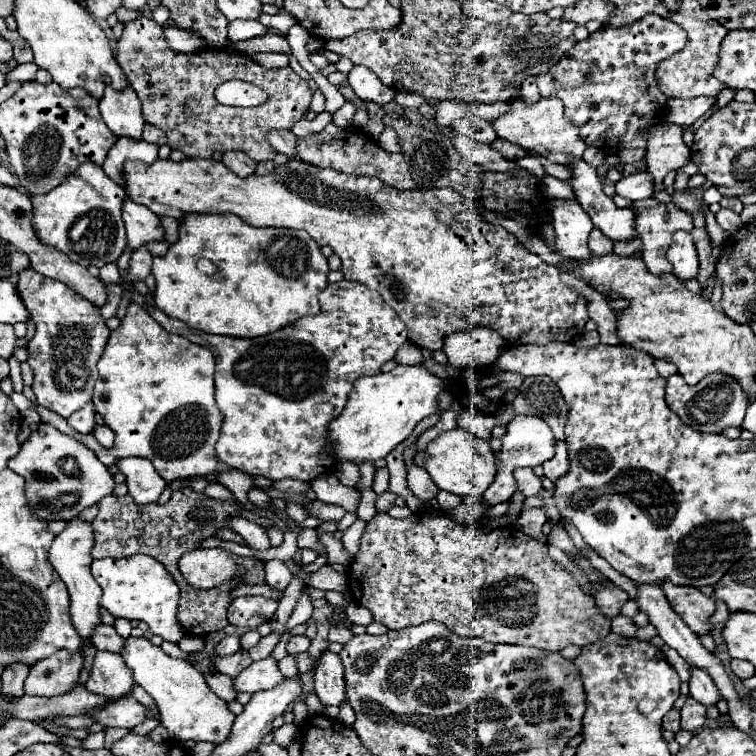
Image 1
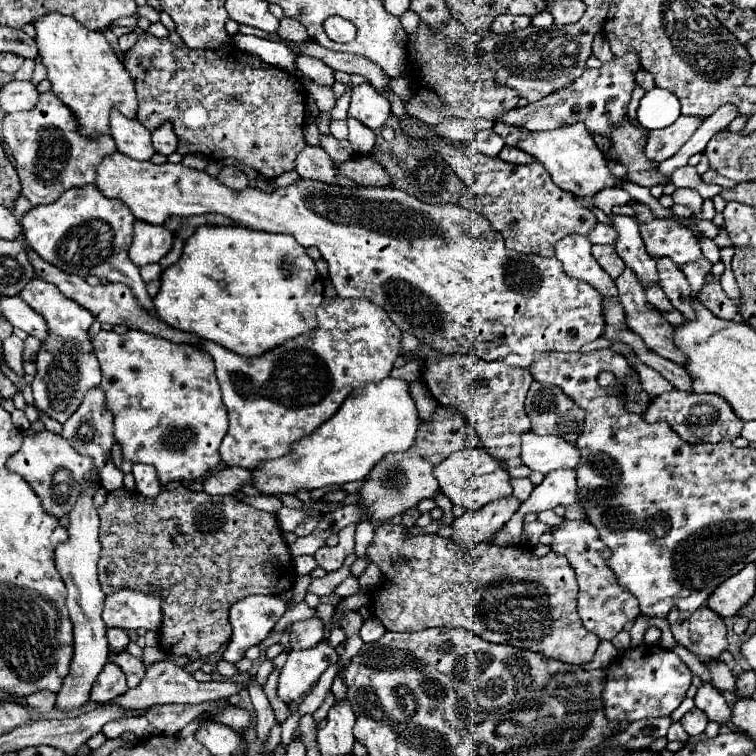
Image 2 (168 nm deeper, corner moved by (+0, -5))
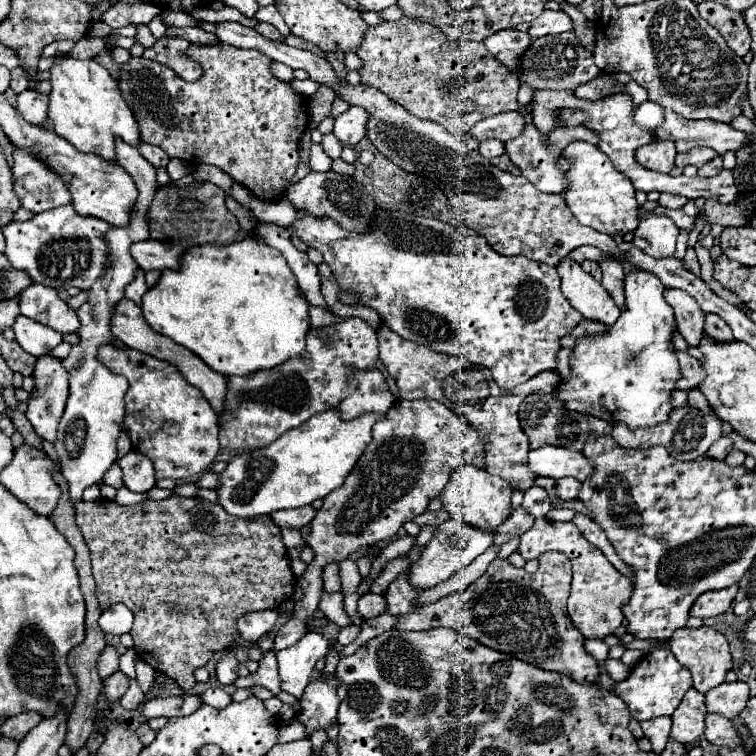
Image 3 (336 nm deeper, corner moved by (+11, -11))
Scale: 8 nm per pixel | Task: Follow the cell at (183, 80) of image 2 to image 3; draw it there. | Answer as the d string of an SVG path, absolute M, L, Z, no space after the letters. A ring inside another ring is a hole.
M222 42L214 46L192 44L188 58L198 62L204 70L194 82L186 82L166 64L144 60L144 56L132 56L122 64L120 92L140 126L142 142L158 144L170 158L180 158L188 164L204 162L218 166L260 200L280 198L298 168L298 142L309 122L306 100L294 94L288 82L274 78L268 68L272 60L256 50L232 48Z

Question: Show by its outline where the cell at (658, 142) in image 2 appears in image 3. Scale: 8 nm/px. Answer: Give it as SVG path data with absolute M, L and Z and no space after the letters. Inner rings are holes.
M656 140L636 150L636 160L644 168L656 172L670 172L674 168L674 158L676 158L676 148L672 140Z

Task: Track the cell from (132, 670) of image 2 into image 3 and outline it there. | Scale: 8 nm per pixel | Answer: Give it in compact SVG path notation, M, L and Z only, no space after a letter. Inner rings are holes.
M130 680L130 686L126 690L126 694L120 698L120 704L126 708L126 710L136 710L140 704L144 702L144 694L140 690L140 684L136 680Z

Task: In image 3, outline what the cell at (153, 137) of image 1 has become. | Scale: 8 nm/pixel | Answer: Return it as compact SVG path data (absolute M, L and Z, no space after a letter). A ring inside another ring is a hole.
M140 142L138 144L138 150L140 150L140 154L152 164L152 166L156 166L156 168L166 168L166 164L168 164L168 156L158 148L158 146L154 146L154 144L146 144L146 142Z

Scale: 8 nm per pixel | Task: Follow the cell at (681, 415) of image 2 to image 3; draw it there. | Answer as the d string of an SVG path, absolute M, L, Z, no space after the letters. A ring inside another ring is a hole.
M692 406L674 408L666 422L660 422L652 428L636 428L630 430L624 424L616 424L612 430L614 440L624 448L648 448L648 446L664 446L678 460L696 460L708 452L708 448L722 438L722 420L712 412L702 412Z

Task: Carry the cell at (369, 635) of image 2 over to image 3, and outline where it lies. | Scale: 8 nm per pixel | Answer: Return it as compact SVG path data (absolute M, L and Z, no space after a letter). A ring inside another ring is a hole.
M346 626L346 628L340 630L338 642L340 642L342 646L348 646L348 644L352 644L352 642L358 638L358 634L360 634L360 626Z

